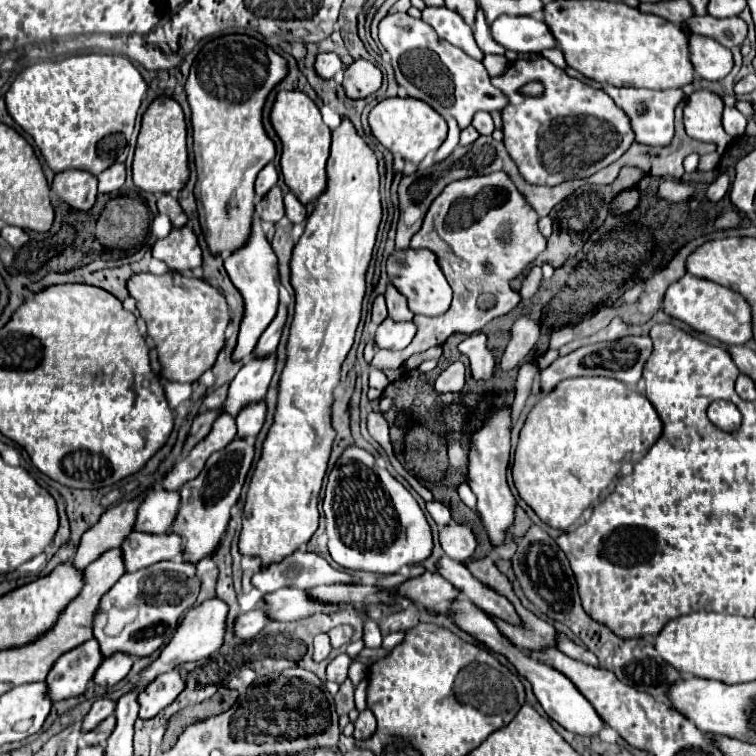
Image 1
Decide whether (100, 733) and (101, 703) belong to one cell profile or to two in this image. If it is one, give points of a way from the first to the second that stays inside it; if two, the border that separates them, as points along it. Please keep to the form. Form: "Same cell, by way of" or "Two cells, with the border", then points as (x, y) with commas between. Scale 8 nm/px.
Two cells, with the border (83, 732), (89, 732), (90, 730), (94, 730), (96, 726), (100, 725), (100, 722), (102, 722), (102, 720), (105, 720), (108, 716), (114, 714)

